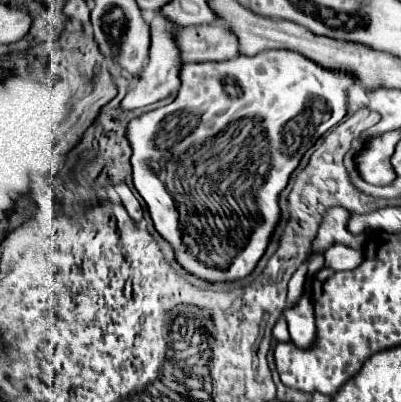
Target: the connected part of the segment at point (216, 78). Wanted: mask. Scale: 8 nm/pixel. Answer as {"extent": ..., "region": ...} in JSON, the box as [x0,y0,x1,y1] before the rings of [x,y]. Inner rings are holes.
{"extent":[127,51,353,281],"region":[[[263,51],[253,57],[239,55],[221,63],[185,63],[181,67],[181,89],[177,99],[165,107],[147,111],[129,123],[127,139],[133,147],[133,185],[145,199],[155,229],[173,245],[183,269],[207,281],[233,281],[253,271],[279,221],[279,193],[285,189],[289,175],[295,171],[305,151],[345,117],[345,89],[353,83],[353,75],[325,71],[293,51]],[[225,125],[259,127],[269,145],[269,173],[265,173],[265,181],[261,181],[261,189],[257,189],[257,213],[261,213],[261,217],[257,217],[259,221],[253,225],[253,233],[249,233],[249,241],[245,241],[245,249],[241,249],[225,269],[205,269],[205,265],[197,265],[197,261],[189,261],[189,257],[181,253],[177,205],[173,205],[169,189],[165,189],[161,177],[157,177],[157,161],[161,161],[161,157],[177,157],[177,153],[185,153],[189,145],[201,145],[205,137],[221,133]]]}

